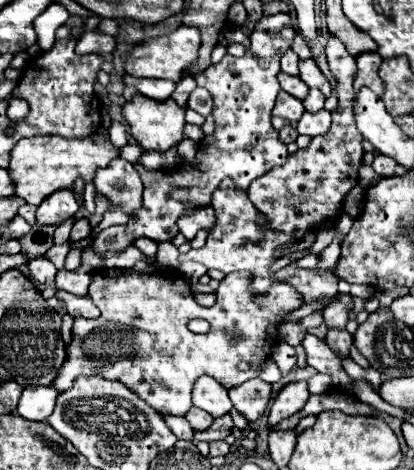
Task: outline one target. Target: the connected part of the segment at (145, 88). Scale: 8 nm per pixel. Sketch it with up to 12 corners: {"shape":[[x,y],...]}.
{"shape":[[126,77],[126,87],[154,101],[172,97],[176,83],[164,79]]}

